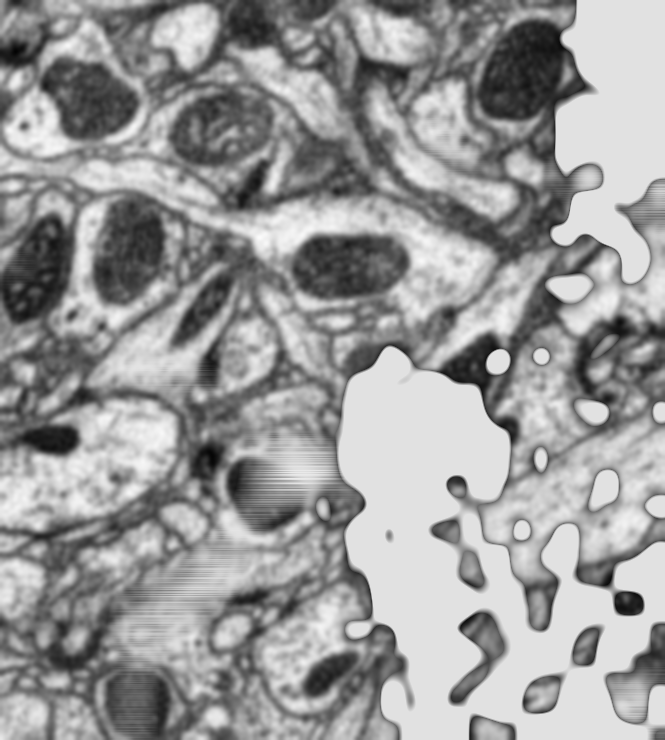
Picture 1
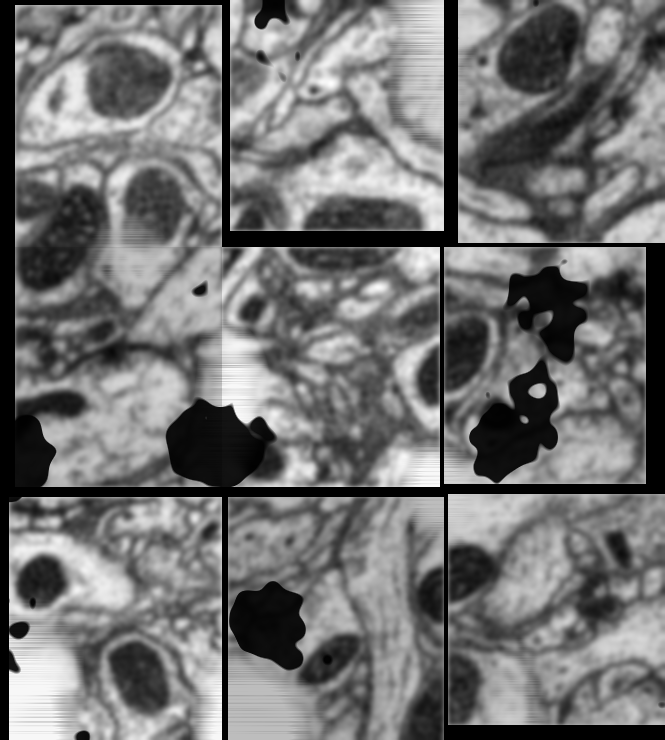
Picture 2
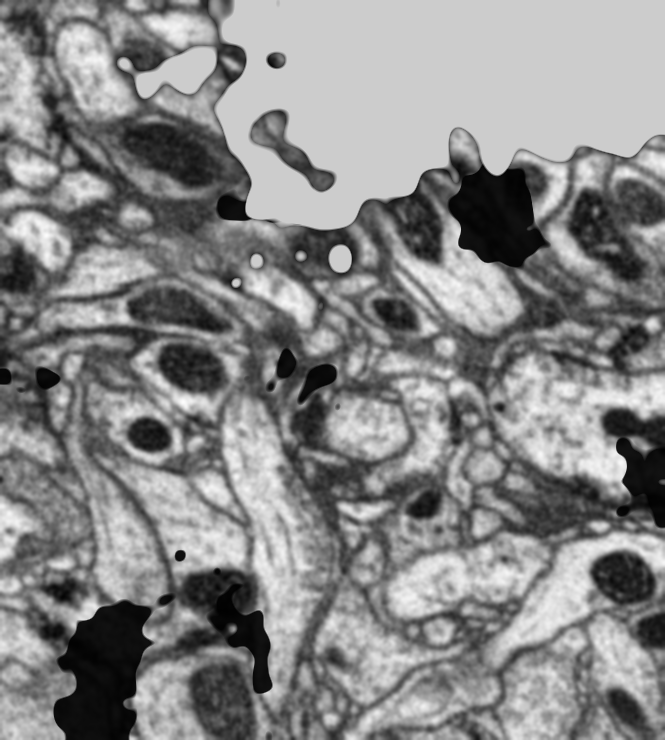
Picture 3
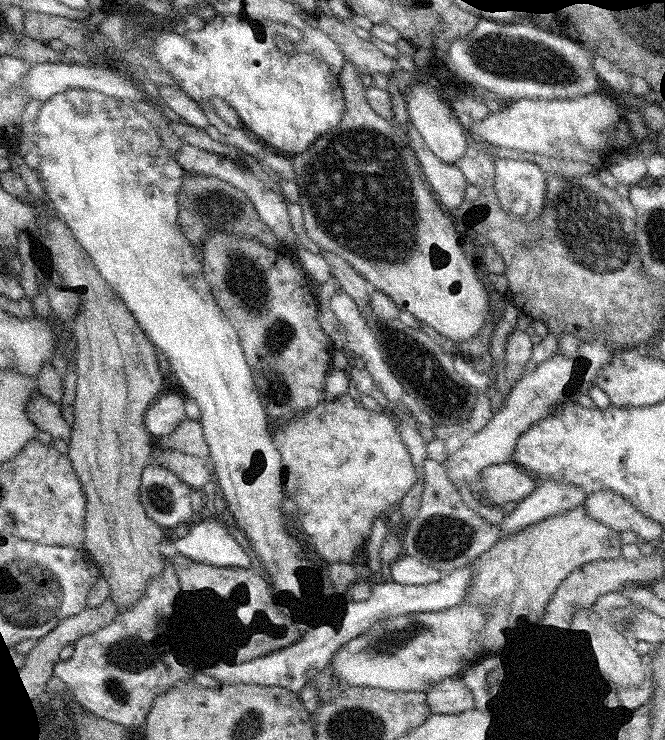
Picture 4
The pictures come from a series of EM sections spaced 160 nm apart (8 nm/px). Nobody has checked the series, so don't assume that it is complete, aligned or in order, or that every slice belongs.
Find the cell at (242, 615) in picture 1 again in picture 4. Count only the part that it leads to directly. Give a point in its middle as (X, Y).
(450, 696)

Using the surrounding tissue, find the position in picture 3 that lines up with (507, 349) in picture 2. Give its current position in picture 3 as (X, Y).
(138, 358)

